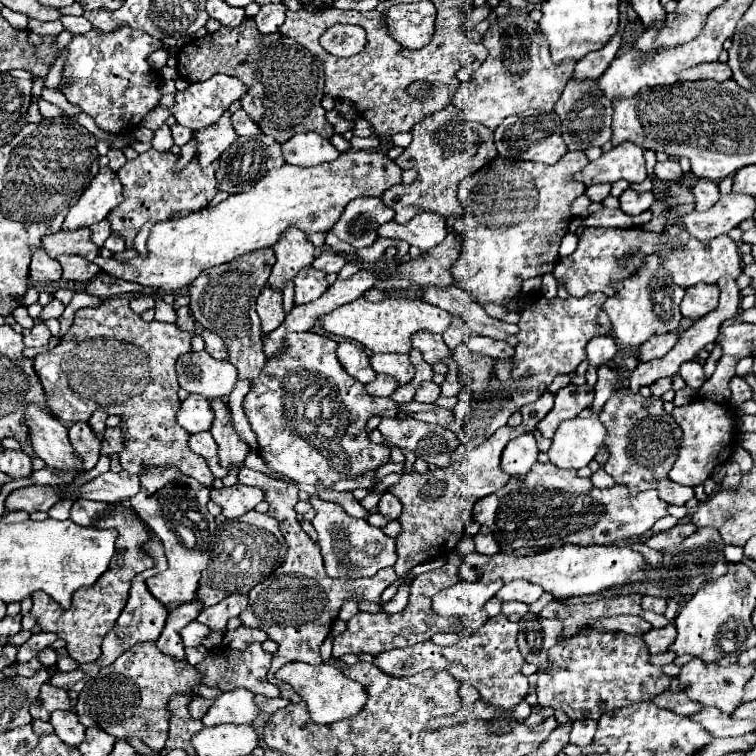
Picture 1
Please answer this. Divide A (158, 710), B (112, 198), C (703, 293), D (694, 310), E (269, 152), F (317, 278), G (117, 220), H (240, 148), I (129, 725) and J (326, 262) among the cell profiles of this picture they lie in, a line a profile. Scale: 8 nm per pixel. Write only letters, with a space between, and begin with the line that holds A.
A I
B
C D
E H
F
G
J

